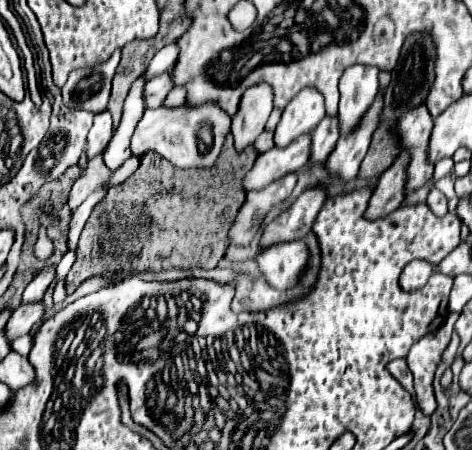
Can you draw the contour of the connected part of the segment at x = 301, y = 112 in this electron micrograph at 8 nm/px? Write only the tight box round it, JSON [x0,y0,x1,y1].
[275,88,323,148]

